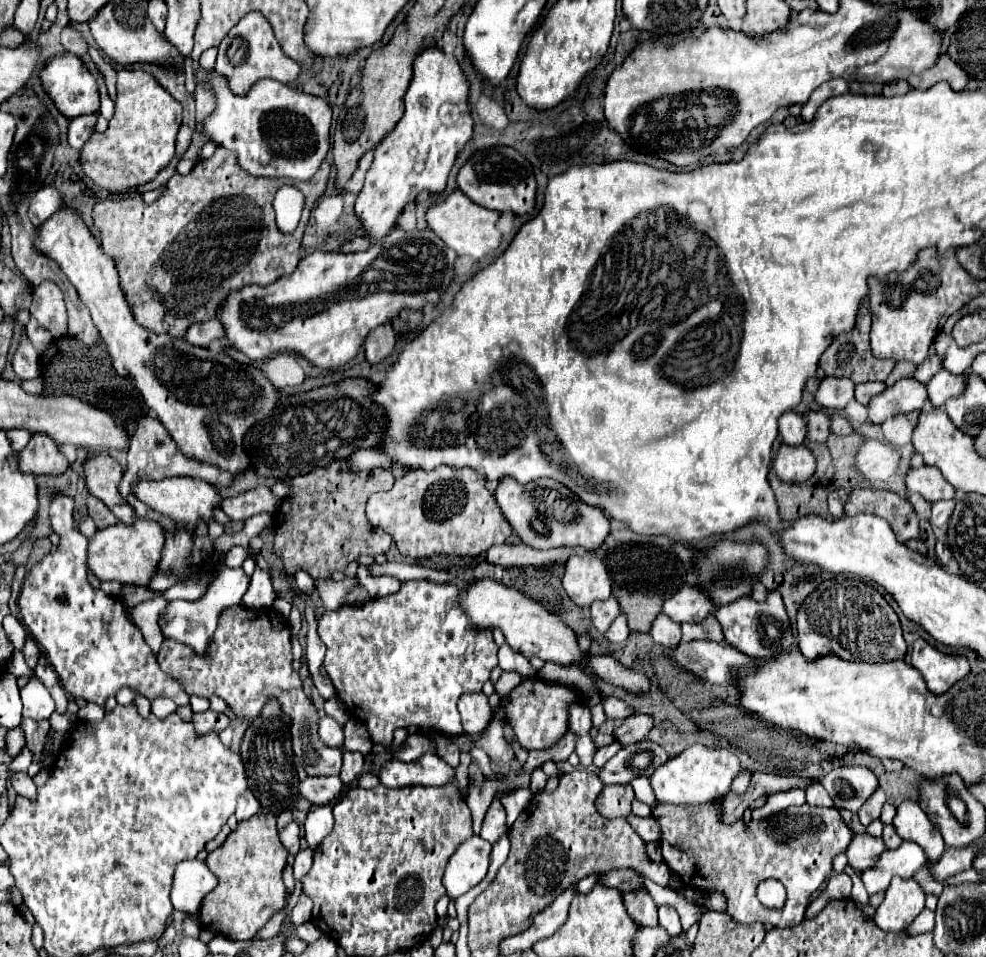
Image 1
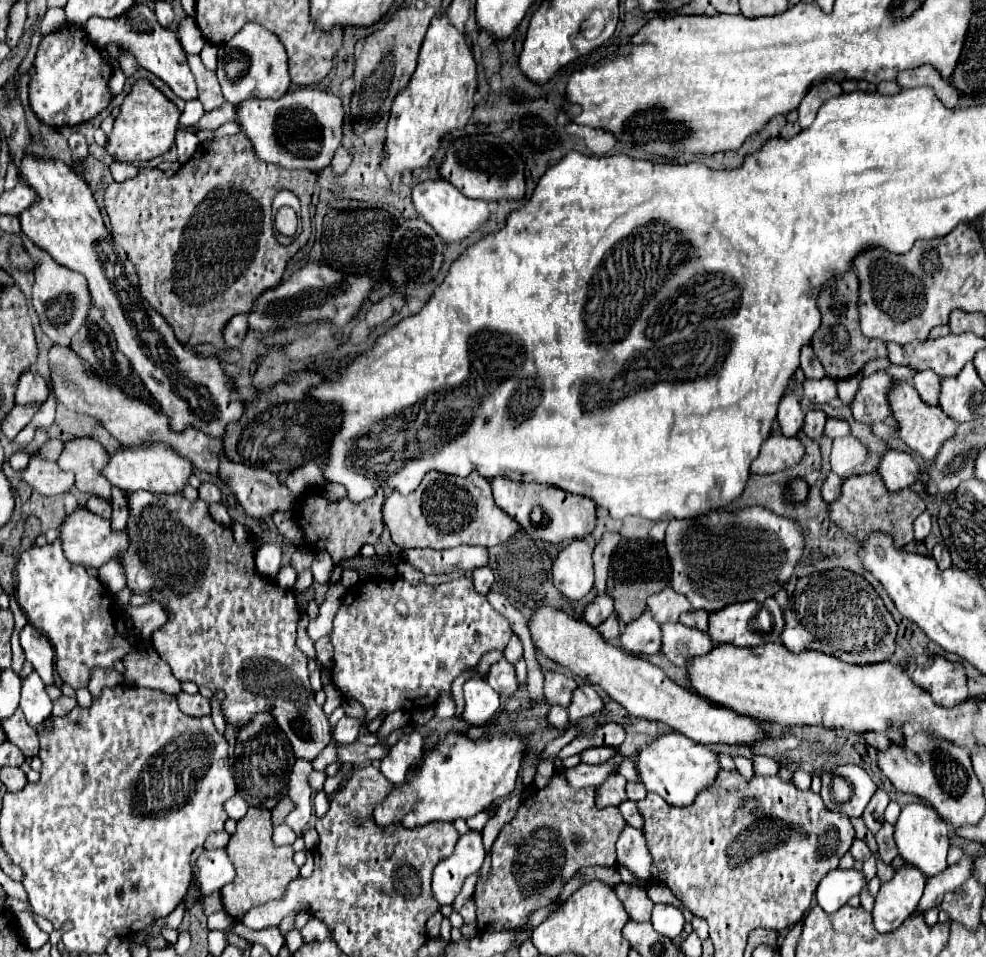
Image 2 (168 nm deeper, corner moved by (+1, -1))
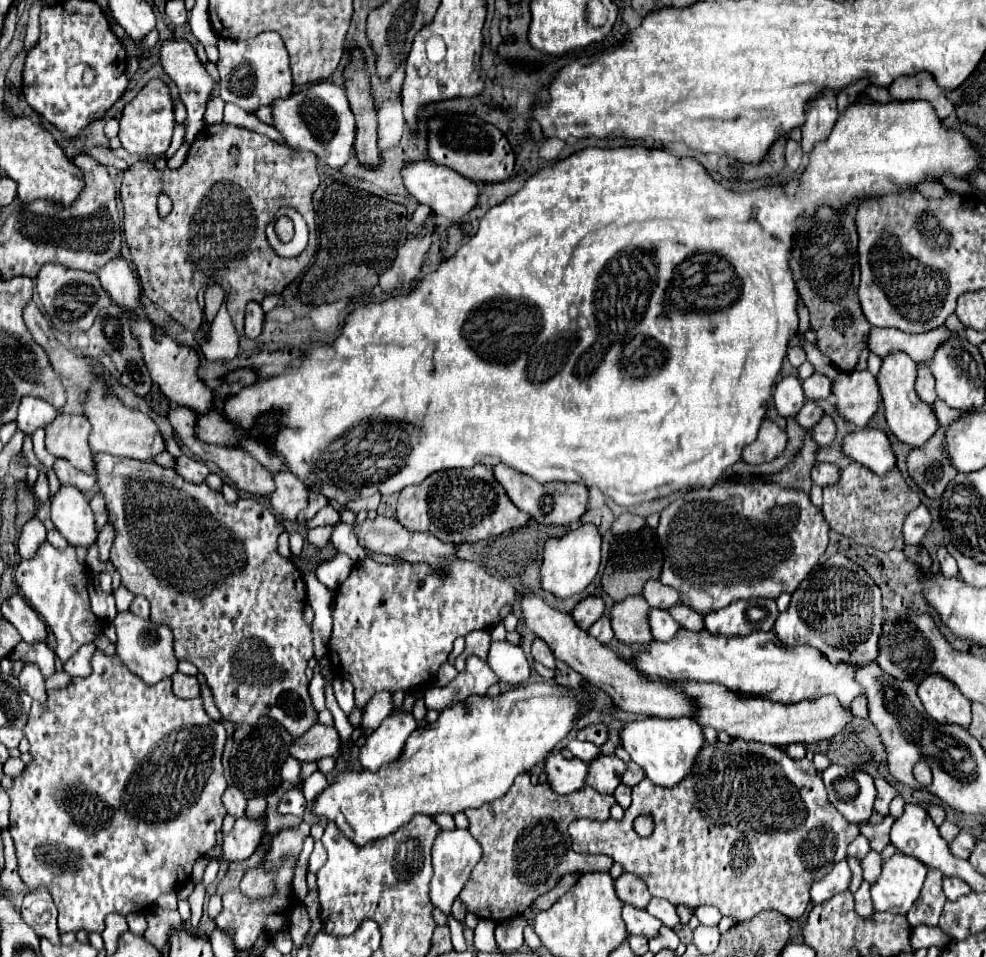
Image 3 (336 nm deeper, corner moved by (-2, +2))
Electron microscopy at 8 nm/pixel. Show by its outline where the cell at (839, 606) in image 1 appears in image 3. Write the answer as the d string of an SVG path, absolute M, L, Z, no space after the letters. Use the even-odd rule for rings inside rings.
M831 557L829 561L825 561L823 565L819 565L819 569L817 569L815 573L809 573L809 575L803 579L803 583L797 587L797 591L795 591L793 597L791 597L789 609L777 617L777 621L775 621L775 625L773 625L773 631L775 631L775 635L781 639L783 645L787 645L787 647L795 647L795 645L811 645L811 647L819 649L831 663L849 663L849 665L853 665L853 667L867 665L867 663L871 663L871 661L877 657L877 653L879 653L879 645L877 645L877 643L879 643L881 621L883 621L881 591L879 591L879 587L875 585L875 581L867 575L867 571L847 571L847 569L837 569L837 563L831 563L831 561L833 561L833 557Z

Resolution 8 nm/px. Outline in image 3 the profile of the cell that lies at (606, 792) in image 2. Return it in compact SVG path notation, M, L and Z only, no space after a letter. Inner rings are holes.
M599 755L589 763L587 787L597 789L599 793L613 793L615 785L619 785L625 763L617 755Z

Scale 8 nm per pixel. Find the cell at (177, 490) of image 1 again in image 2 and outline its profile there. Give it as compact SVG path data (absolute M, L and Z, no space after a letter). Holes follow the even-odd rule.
M120 448L114 456L110 456L104 476L110 480L110 484L122 488L124 492L146 490L152 494L182 494L182 490L190 484L192 464L178 458L174 452L168 452L166 448Z

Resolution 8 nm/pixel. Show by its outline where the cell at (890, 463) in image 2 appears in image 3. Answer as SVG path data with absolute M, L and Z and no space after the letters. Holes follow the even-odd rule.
M857 429L843 437L841 441L843 453L869 469L873 469L879 475L885 475L895 465L895 455L891 451L889 439L879 429Z

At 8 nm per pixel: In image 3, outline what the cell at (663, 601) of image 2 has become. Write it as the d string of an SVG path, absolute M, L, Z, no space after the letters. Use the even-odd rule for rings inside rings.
M655 579L647 581L641 595L645 597L645 601L651 607L657 607L657 609L669 609L671 605L679 603L679 593L667 585L663 585L661 581L655 581Z

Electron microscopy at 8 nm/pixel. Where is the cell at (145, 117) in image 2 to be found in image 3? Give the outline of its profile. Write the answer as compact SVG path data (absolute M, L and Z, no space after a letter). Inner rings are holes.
M161 79L149 81L137 93L137 97L131 103L127 103L127 107L123 109L123 117L119 121L119 139L123 149L143 157L163 157L163 153L171 145L171 135L175 129L171 105L173 105L173 99L171 99L169 87Z

